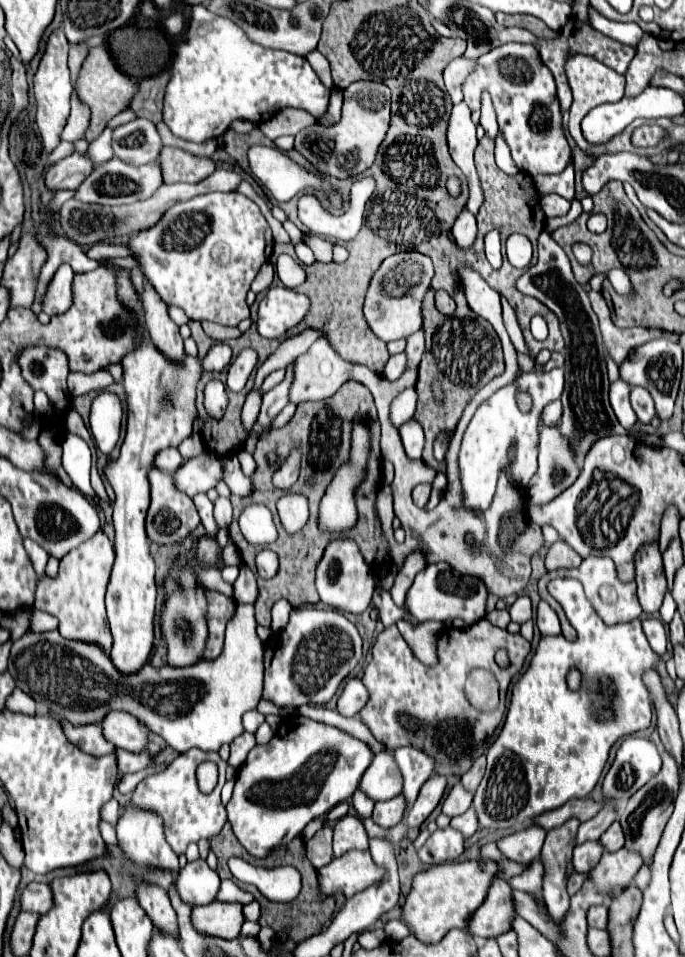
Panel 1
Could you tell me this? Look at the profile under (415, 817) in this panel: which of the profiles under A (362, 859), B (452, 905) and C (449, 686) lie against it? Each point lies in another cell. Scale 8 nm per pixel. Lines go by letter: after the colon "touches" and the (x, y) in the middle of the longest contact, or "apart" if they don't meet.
A: apart
B: apart
C: touches (442, 775)

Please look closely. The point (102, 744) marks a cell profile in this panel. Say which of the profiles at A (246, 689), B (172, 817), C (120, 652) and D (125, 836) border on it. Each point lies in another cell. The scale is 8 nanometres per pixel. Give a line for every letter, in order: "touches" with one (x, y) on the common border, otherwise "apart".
A: touches (77, 725)
B: apart
C: apart
D: apart

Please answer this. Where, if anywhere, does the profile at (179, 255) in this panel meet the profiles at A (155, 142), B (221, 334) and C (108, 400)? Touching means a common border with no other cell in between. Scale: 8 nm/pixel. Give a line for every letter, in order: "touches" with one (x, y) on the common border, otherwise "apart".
A: apart
B: touches (219, 323)
C: apart

